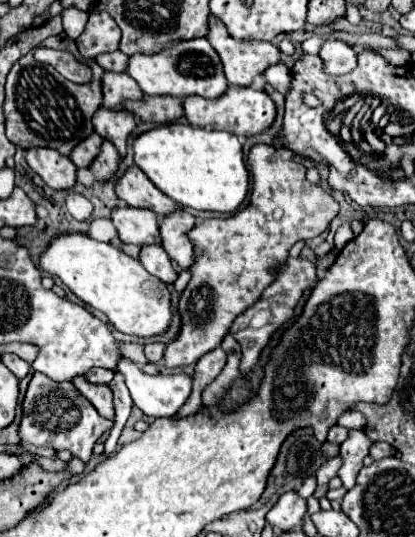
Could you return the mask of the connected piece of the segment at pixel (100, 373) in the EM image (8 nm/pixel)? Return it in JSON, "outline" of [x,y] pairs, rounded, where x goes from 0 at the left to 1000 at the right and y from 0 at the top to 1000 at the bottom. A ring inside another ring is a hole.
{"outline":[[[224,685],[205,700],[214,711],[229,711],[229,715],[263,715],[272,708],[272,693],[263,693],[253,685]]]}

